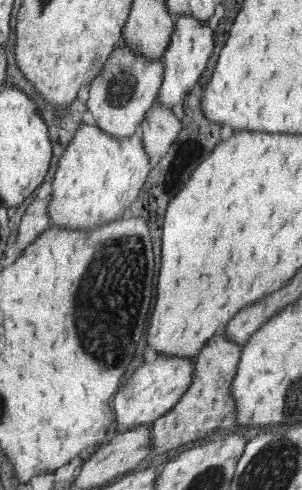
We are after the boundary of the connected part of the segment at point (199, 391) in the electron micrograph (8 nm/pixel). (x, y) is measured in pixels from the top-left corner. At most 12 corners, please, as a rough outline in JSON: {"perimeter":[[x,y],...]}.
{"perimeter":[[215,336],[174,410],[152,424],[154,453],[203,440],[236,410],[242,347]]}

